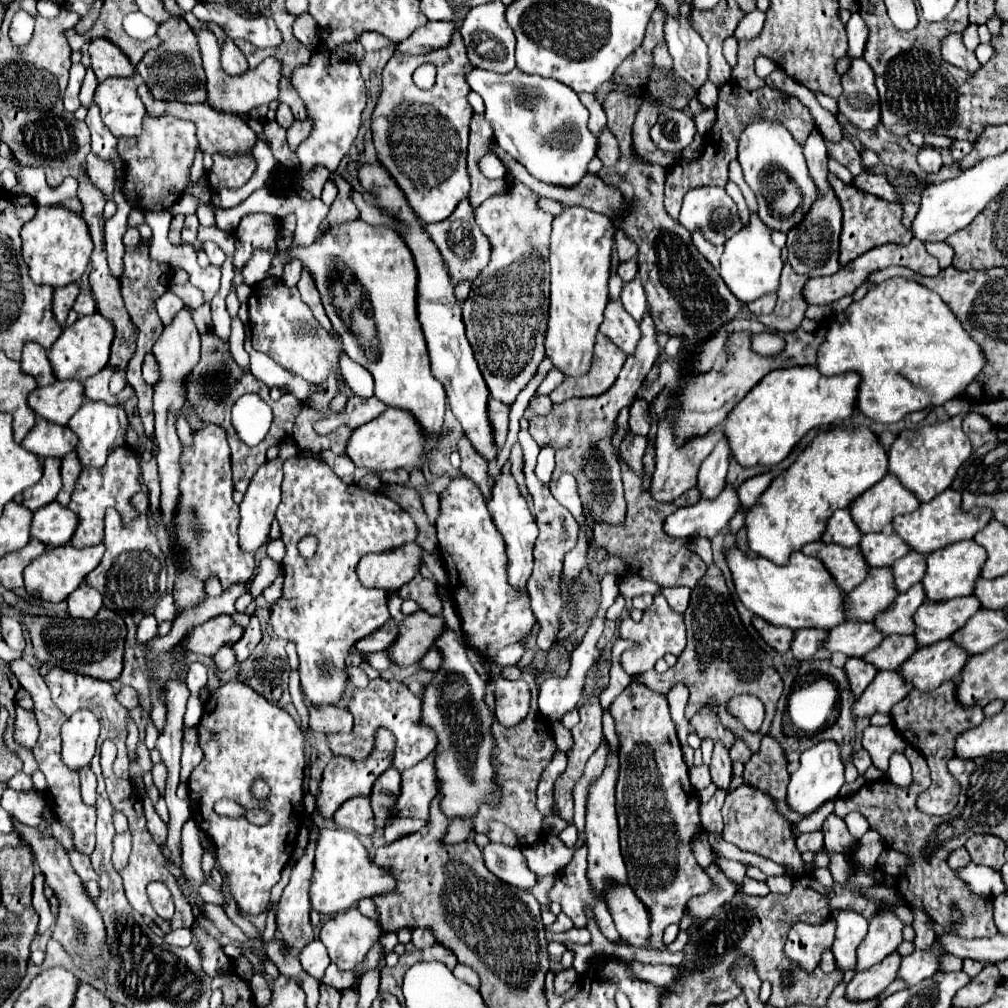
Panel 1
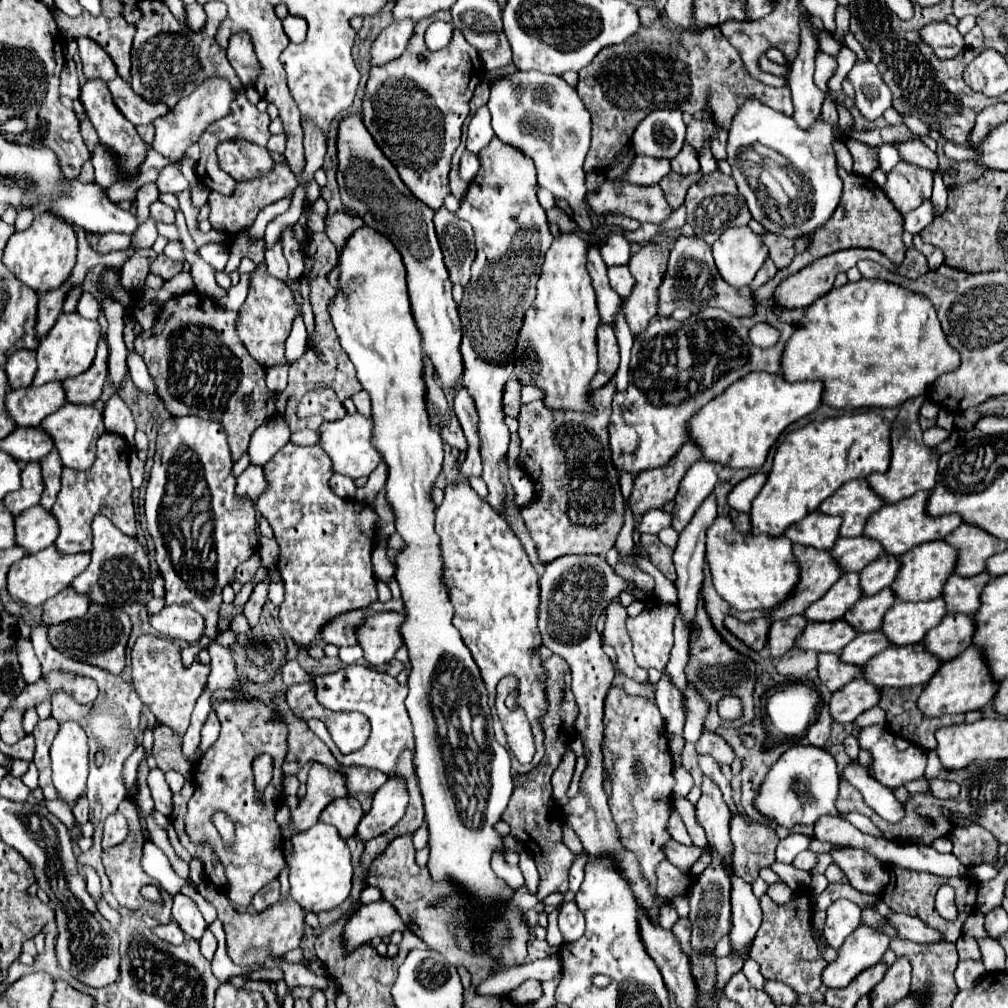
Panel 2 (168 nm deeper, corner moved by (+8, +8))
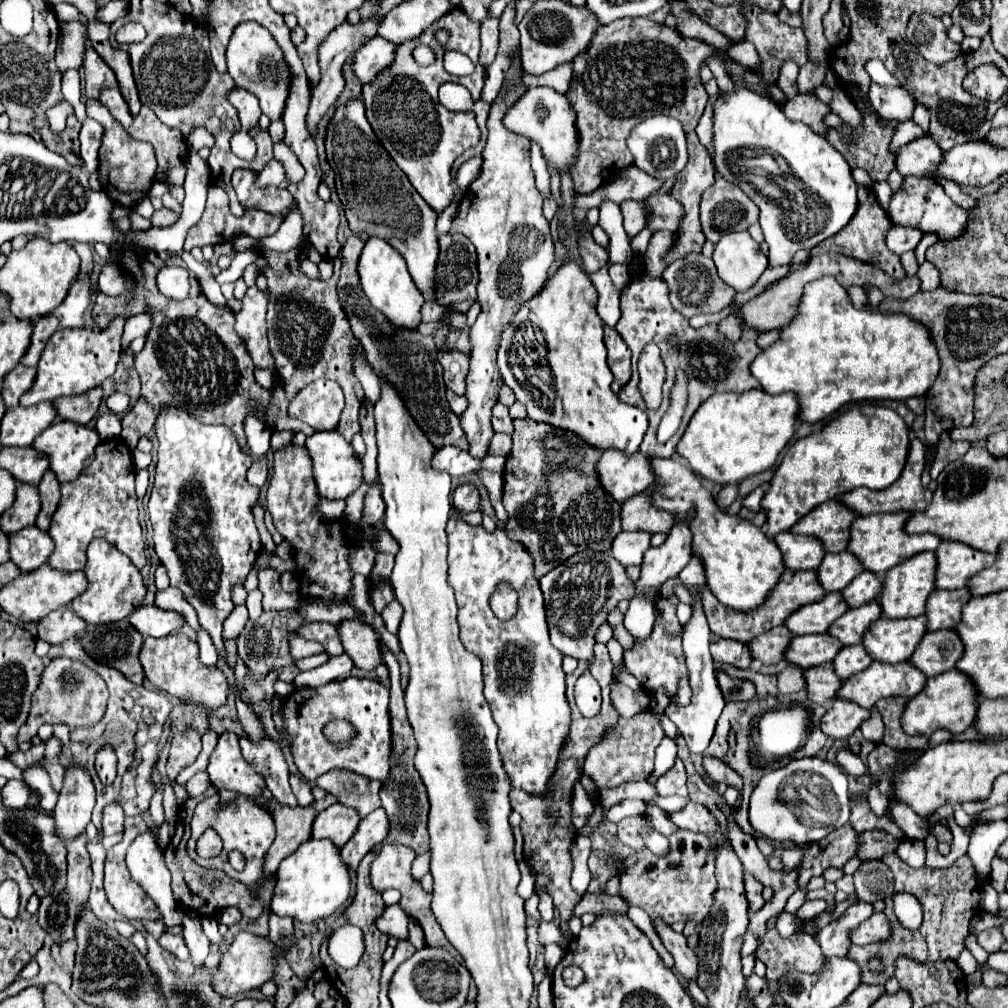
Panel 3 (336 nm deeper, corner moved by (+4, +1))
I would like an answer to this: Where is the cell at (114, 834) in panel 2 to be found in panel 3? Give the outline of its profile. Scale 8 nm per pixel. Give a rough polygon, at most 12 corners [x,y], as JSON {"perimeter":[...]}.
{"perimeter":[[118,802],[104,808],[104,836],[124,832],[124,812]]}

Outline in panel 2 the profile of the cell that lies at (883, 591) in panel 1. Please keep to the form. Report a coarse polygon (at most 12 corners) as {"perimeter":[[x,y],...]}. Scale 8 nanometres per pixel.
{"perimeter":[[844,573],[804,609],[814,623],[842,619],[862,597],[860,575]]}

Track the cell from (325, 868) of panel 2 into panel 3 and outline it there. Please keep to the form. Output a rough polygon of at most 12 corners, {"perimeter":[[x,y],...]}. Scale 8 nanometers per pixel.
{"perimeter":[[308,840],[276,872],[272,912],[332,916],[350,872],[332,840]]}

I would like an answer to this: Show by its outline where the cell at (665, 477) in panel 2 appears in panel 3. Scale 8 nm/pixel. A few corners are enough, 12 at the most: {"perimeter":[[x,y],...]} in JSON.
{"perimeter":[[644,492],[622,504],[622,528],[668,534],[676,516]]}

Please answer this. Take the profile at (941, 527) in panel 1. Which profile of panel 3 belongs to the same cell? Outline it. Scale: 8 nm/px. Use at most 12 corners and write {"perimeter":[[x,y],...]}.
{"perimeter":[[910,512],[858,516],[848,550],[886,574],[942,538],[904,530]]}

